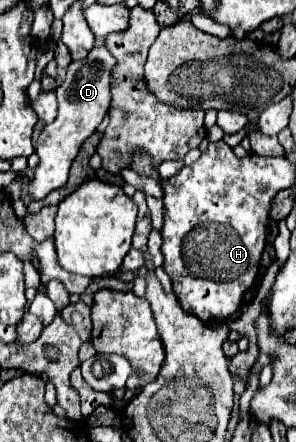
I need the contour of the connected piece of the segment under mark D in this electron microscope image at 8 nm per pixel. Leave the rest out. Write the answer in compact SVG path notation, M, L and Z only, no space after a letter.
M97 43L83 61L73 61L67 67L65 81L55 89L59 101L57 119L51 125L45 125L37 139L37 155L39 165L35 169L35 177L29 185L29 195L33 199L43 199L49 191L59 189L67 183L69 167L79 153L81 143L91 137L97 125L103 121L109 105L111 105L111 71L115 67L115 57L107 51L105 43Z

